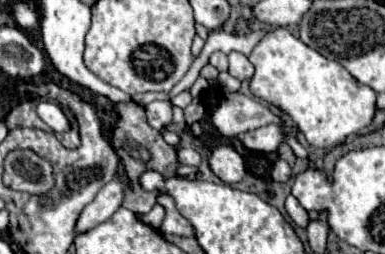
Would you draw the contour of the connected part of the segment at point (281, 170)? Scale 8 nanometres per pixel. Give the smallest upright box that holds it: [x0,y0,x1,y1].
[271,159,291,183]

